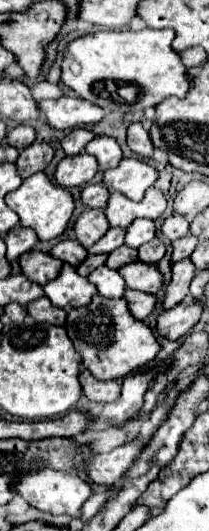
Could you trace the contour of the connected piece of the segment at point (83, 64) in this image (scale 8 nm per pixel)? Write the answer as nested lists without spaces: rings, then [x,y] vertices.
[[[141,29],[141,31],[95,31],[83,35],[65,45],[61,63],[61,81],[75,91],[79,97],[99,105],[105,111],[143,111],[145,107],[155,107],[169,95],[185,97],[189,91],[189,79],[185,77],[185,65],[179,55],[171,49],[175,33],[173,29]]]

